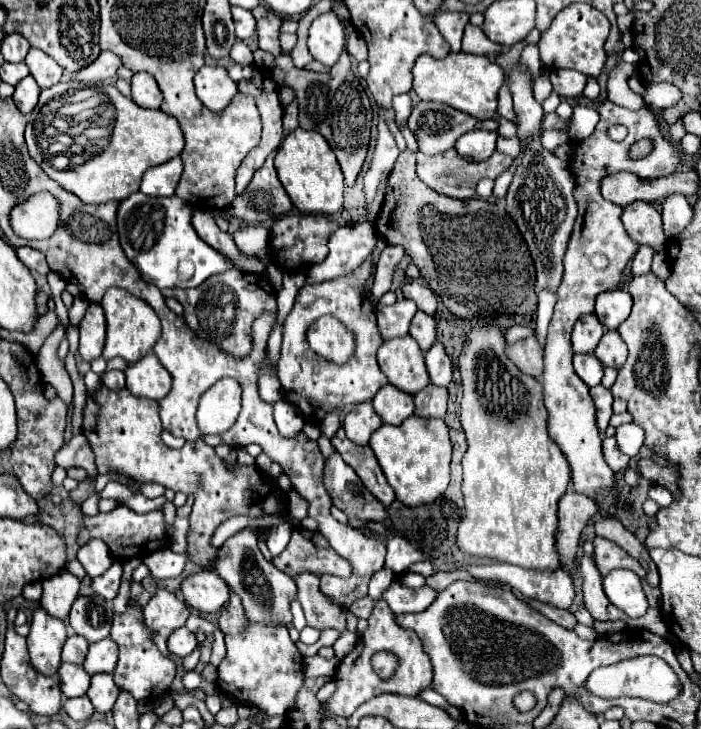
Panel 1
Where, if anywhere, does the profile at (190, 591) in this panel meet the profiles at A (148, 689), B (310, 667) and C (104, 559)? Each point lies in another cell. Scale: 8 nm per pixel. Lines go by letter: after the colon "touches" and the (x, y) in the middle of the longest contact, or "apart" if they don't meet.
A: apart
B: apart
C: apart

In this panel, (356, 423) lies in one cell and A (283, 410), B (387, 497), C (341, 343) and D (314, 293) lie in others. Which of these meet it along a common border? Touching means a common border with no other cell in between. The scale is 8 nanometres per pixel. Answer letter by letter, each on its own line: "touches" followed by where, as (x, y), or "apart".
A: apart
B: touches (352, 440)
C: apart
D: touches (356, 403)

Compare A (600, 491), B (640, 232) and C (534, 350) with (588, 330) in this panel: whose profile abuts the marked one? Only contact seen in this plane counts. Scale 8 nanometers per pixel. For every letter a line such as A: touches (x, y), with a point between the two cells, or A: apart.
A: touches (573, 328)
B: apart
C: apart

